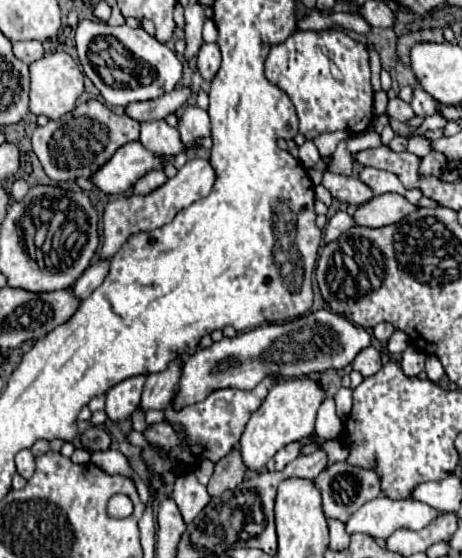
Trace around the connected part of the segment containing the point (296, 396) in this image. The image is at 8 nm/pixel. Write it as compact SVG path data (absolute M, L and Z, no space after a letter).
M302 377L302 379L280 379L276 385L268 391L268 397L260 405L260 409L250 417L242 439L240 439L240 451L242 459L248 469L262 469L278 449L282 449L288 443L302 441L314 431L316 411L326 399L326 387L320 379Z

